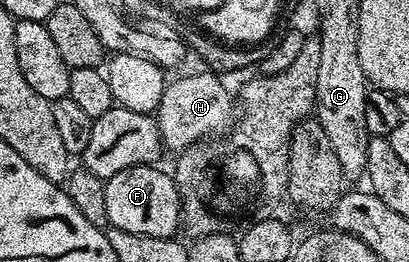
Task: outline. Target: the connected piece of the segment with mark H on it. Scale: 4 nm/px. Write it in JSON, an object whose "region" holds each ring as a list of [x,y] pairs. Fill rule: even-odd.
{"region":[[[206,71],[201,74],[180,76],[179,80],[168,82],[163,89],[161,101],[155,112],[160,142],[167,150],[181,153],[203,138],[225,132],[237,117],[237,105],[218,74]],[[186,148],[186,149],[185,149]]]}

